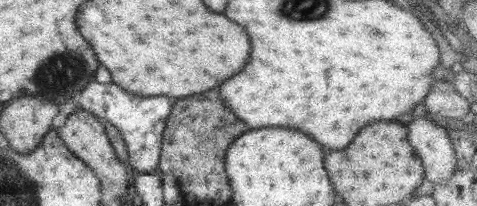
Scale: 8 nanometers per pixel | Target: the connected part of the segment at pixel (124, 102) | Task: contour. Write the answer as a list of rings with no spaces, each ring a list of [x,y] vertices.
[[[89,81],[75,98],[78,107],[93,113],[97,118],[108,121],[116,127],[123,139],[128,155],[128,167],[132,174],[149,173],[156,169],[159,162],[161,137],[165,128],[166,117],[171,112],[174,100],[169,97],[140,97],[124,93],[120,87],[108,83]]]

